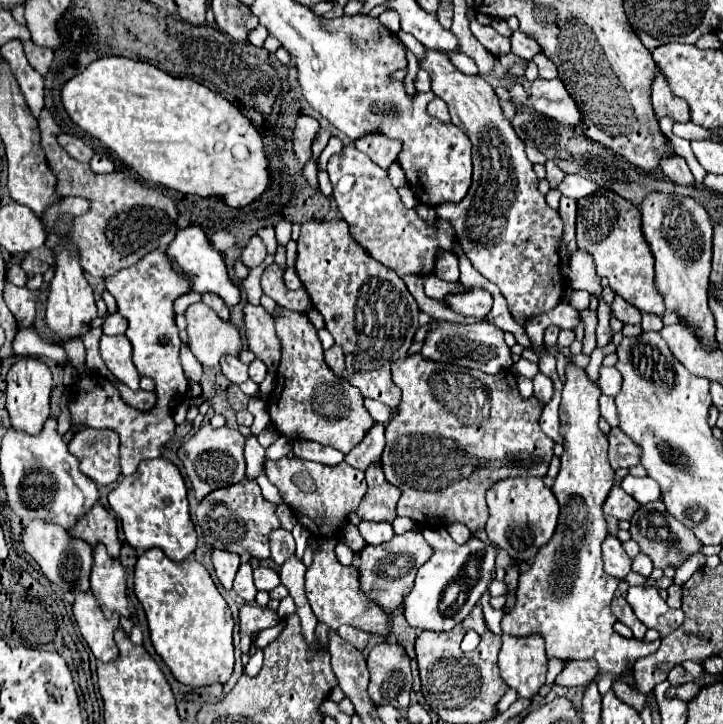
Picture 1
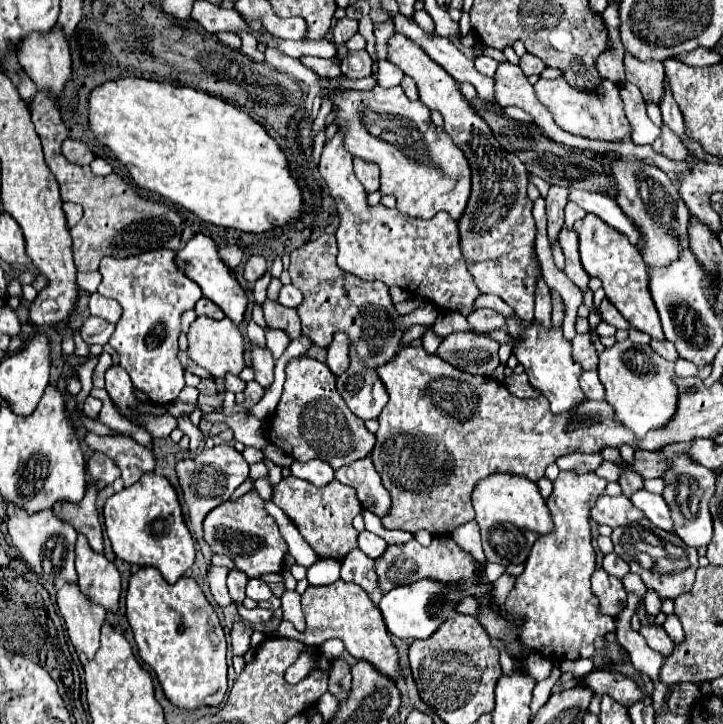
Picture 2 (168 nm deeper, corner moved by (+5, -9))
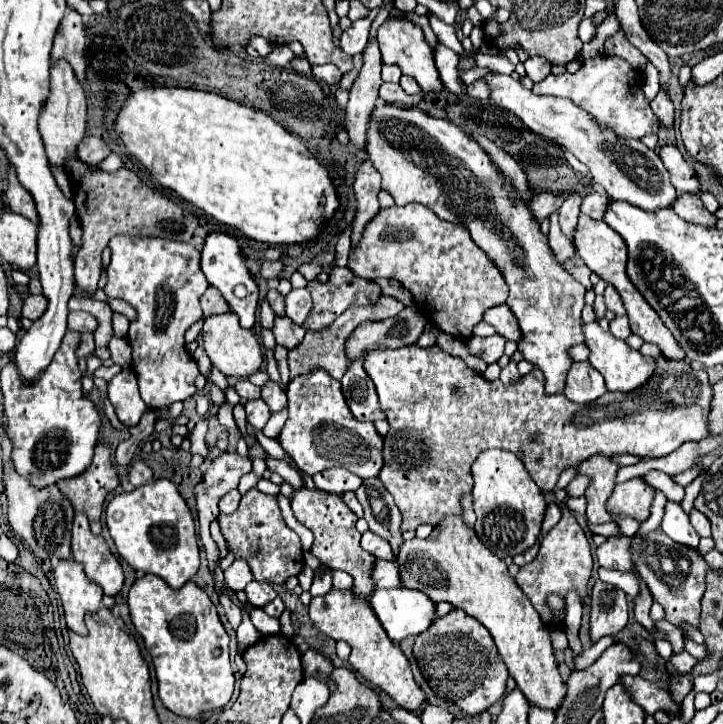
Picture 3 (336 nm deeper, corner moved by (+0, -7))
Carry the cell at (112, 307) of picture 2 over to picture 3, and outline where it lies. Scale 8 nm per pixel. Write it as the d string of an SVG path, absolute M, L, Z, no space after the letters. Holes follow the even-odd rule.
M112 311L112 327L114 327L114 333L118 337L124 337L128 333L128 325L130 325L130 321L122 313Z

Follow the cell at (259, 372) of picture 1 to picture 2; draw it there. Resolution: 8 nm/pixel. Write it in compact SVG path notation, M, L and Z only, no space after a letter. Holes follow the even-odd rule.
M249 381L243 393L245 393L245 401L243 401L245 407L241 407L241 409L251 409L263 397L263 387L257 381Z

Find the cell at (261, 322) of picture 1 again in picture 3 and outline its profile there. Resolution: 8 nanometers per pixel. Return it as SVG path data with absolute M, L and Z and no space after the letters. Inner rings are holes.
M268 381L266 385L262 385L262 399L268 403L272 413L286 407L286 393L280 389L276 381Z

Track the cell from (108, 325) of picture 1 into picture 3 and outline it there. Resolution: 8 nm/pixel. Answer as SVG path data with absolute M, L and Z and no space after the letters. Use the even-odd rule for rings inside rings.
M70 313L68 315L68 329L76 333L94 333L98 329L98 319L90 313Z

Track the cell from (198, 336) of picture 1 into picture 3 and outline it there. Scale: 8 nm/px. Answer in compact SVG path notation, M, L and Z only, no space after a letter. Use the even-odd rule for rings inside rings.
M228 311L222 315L210 315L204 319L204 351L210 357L212 365L222 371L226 377L248 377L250 373L256 373L262 363L262 347L256 339L256 335L250 329L242 329L236 313Z

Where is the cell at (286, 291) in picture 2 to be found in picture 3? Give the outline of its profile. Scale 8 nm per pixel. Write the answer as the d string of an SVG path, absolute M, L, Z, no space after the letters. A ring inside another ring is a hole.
M292 289L286 295L286 315L296 323L302 325L312 309L312 299L308 295L308 289Z

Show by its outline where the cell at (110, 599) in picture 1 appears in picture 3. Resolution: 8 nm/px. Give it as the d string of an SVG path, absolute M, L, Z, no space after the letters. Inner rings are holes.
M78 513L74 517L74 529L72 529L72 555L78 563L84 565L86 577L100 585L104 595L118 595L124 583L122 565L118 559L110 553L106 541L102 537L92 535L88 527L88 519L84 513Z

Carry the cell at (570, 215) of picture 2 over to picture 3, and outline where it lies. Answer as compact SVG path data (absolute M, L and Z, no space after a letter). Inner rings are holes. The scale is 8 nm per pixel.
M592 191L588 195L582 197L582 205L580 205L580 213L588 215L592 219L602 219L604 215L604 207L610 201L610 197L604 191Z

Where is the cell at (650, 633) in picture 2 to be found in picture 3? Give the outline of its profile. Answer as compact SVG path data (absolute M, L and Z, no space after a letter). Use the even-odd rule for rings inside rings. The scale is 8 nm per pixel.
M680 651L680 653L674 653L672 657L670 657L670 663L672 663L672 667L676 669L676 671L680 671L680 673L692 673L692 667L698 663L690 653L686 653L686 651Z

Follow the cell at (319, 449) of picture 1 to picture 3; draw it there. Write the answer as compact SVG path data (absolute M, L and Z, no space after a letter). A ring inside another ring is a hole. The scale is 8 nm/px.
M332 467L326 471L316 473L314 483L318 489L328 491L328 493L346 493L346 491L356 491L362 485L362 479L350 473L344 467Z

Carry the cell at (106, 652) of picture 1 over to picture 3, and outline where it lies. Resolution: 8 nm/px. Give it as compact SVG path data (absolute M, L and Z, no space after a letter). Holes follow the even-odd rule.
M68 559L60 561L54 569L56 577L56 591L62 599L64 615L68 629L72 629L78 635L86 635L86 613L96 615L96 611L102 607L102 591L96 583L88 581L84 575L84 569L80 563Z

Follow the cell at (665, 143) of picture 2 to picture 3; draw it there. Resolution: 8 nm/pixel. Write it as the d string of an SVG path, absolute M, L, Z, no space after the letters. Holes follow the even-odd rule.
M660 89L660 93L656 95L656 99L650 103L654 115L658 117L658 121L662 123L662 127L666 131L674 129L674 107L672 107L672 101L668 99L668 95Z

